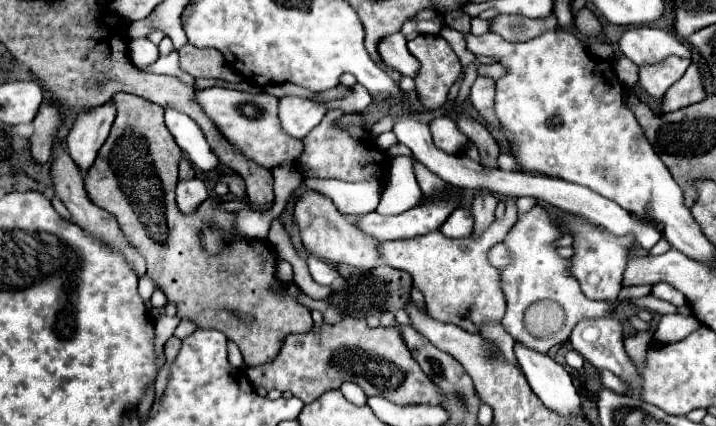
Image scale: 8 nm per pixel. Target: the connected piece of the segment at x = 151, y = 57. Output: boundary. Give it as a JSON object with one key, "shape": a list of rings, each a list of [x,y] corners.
{"shape":[[[147,38],[133,40],[133,64],[135,66],[151,66],[155,64],[157,58],[159,58],[159,48],[151,40]]]}

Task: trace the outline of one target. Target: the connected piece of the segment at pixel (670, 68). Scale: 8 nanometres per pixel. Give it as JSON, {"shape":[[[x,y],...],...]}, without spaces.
{"shape":[[[669,56],[661,64],[643,64],[639,66],[639,84],[653,98],[661,98],[669,86],[673,86],[689,68],[689,58]]]}

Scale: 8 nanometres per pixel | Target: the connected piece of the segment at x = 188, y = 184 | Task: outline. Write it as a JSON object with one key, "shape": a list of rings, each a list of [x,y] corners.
{"shape":[[[199,178],[181,180],[177,184],[177,206],[185,214],[195,212],[199,208],[199,204],[205,202],[207,196],[209,196],[207,188],[205,188],[205,184]]]}

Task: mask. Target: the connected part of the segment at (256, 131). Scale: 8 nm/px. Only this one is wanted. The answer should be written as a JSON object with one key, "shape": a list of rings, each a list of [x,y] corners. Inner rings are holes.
{"shape":[[[207,88],[207,90],[197,90],[195,100],[201,104],[205,114],[219,126],[225,138],[257,164],[265,168],[275,168],[283,162],[295,162],[301,156],[303,142],[297,138],[291,138],[281,128],[281,122],[277,116],[279,100],[275,96],[265,92],[251,94],[251,92],[239,92],[229,88]]]}

